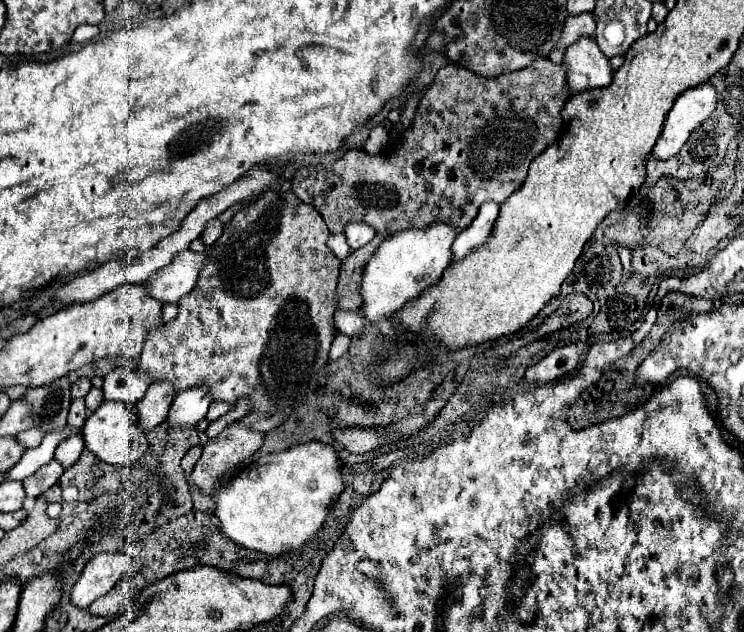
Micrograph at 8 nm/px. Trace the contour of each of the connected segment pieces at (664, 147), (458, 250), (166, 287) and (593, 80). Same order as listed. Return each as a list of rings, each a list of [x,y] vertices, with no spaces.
[[[708,82],[682,92],[666,116],[666,124],[652,150],[652,156],[658,160],[676,156],[696,130],[694,126],[700,126],[700,120],[708,120],[708,116],[714,112],[716,100],[716,90]]]
[[[492,200],[484,202],[480,206],[476,218],[472,220],[472,224],[456,236],[456,240],[452,244],[452,264],[462,260],[470,250],[478,248],[480,244],[484,244],[488,240],[496,218],[498,218],[498,204]]]
[[[188,248],[188,252],[180,252],[180,256],[172,260],[172,264],[164,266],[148,280],[148,294],[160,300],[162,304],[176,304],[184,294],[188,294],[196,286],[200,268],[204,266],[206,258],[206,250],[194,252]]]
[[[580,38],[564,52],[566,84],[578,94],[588,88],[602,88],[612,82],[612,68],[608,58],[598,50],[594,38]]]

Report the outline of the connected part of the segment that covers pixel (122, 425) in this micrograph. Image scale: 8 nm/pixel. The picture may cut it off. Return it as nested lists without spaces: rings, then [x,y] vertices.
[[[102,402],[94,414],[88,416],[82,438],[86,448],[98,458],[104,460],[106,464],[118,464],[118,466],[132,466],[146,450],[148,450],[148,440],[144,432],[136,424],[136,412],[132,410],[130,404],[122,402]]]

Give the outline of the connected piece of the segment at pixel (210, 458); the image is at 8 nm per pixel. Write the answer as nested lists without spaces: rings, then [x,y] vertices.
[[[238,422],[224,428],[214,440],[208,440],[194,470],[186,476],[196,488],[208,486],[208,480],[218,480],[224,470],[234,468],[244,458],[252,456],[264,442],[262,432],[254,432]]]

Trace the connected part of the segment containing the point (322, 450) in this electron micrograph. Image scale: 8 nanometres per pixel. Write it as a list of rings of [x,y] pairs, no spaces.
[[[312,440],[304,444],[294,444],[282,452],[266,454],[252,468],[242,470],[234,480],[224,484],[214,494],[216,516],[220,518],[222,532],[236,544],[250,550],[264,552],[268,556],[278,556],[300,548],[306,540],[310,540],[320,530],[320,526],[324,524],[326,516],[330,514],[342,490],[344,484],[340,474],[340,458],[336,450],[330,444]]]

